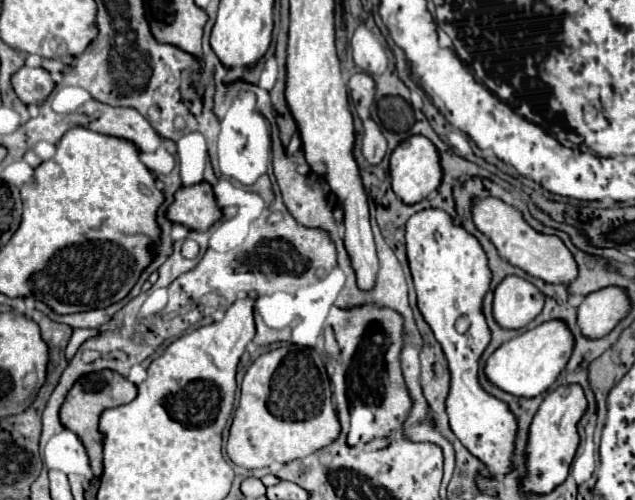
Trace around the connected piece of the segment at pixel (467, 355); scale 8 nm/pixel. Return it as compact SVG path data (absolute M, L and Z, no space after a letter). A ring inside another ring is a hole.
M441 209L417 211L407 221L405 241L409 269L417 291L417 307L431 327L449 363L451 385L445 399L449 427L469 453L473 453L493 475L503 477L511 469L517 419L503 401L483 391L477 377L479 357L491 339L489 327L481 313L483 295L491 283L485 251L473 235L455 225L451 217ZM461 315L469 319L469 329L463 335L455 329L455 321Z

